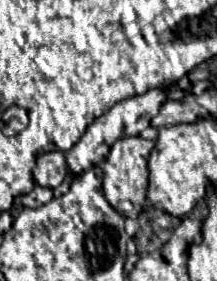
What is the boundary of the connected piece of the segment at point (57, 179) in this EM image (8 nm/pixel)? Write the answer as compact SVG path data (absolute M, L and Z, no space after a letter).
M50 151L50 153L42 153L36 159L36 167L34 167L34 179L38 185L42 187L58 187L64 177L68 173L68 165L64 159L62 151Z

